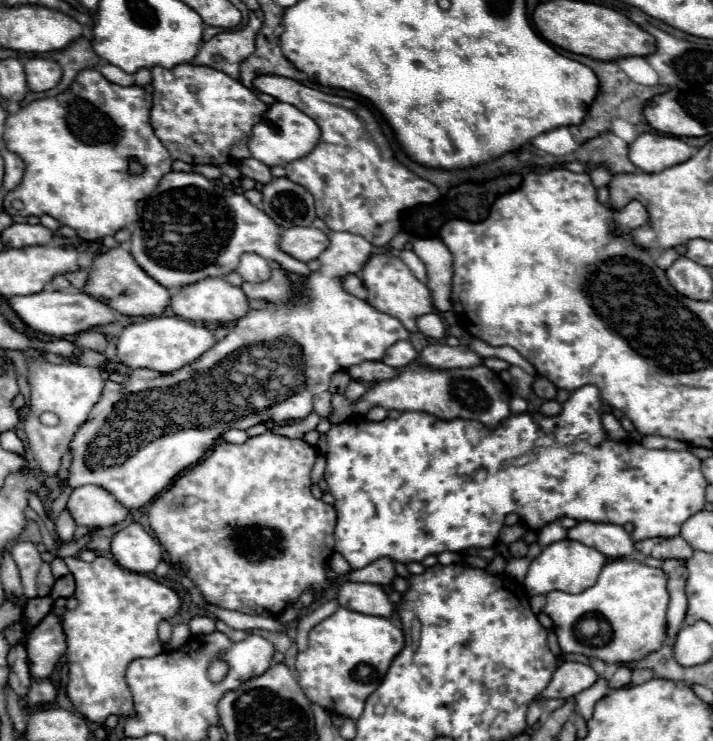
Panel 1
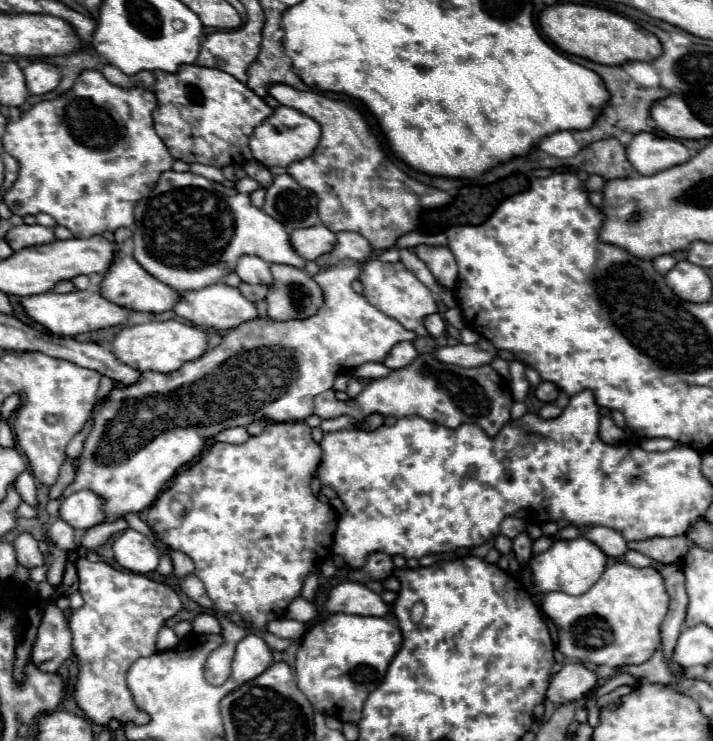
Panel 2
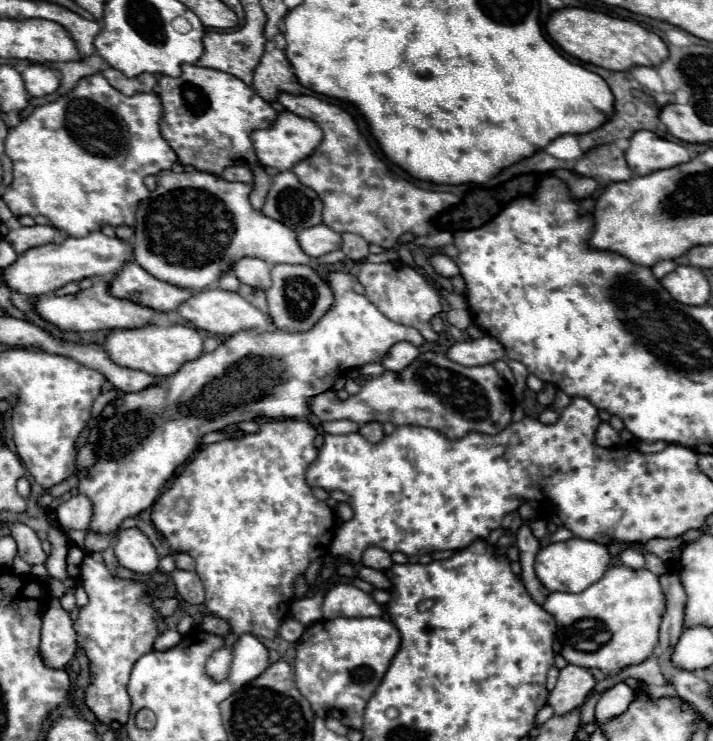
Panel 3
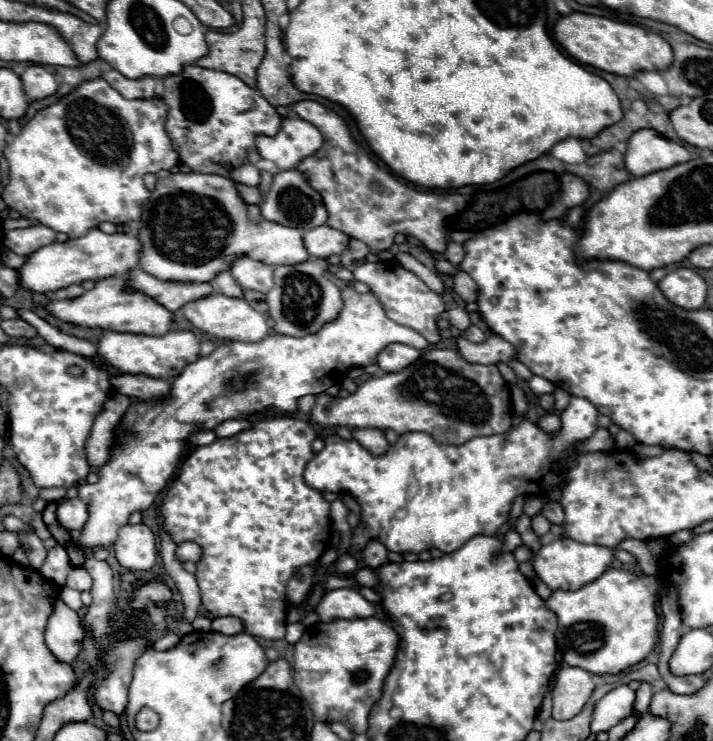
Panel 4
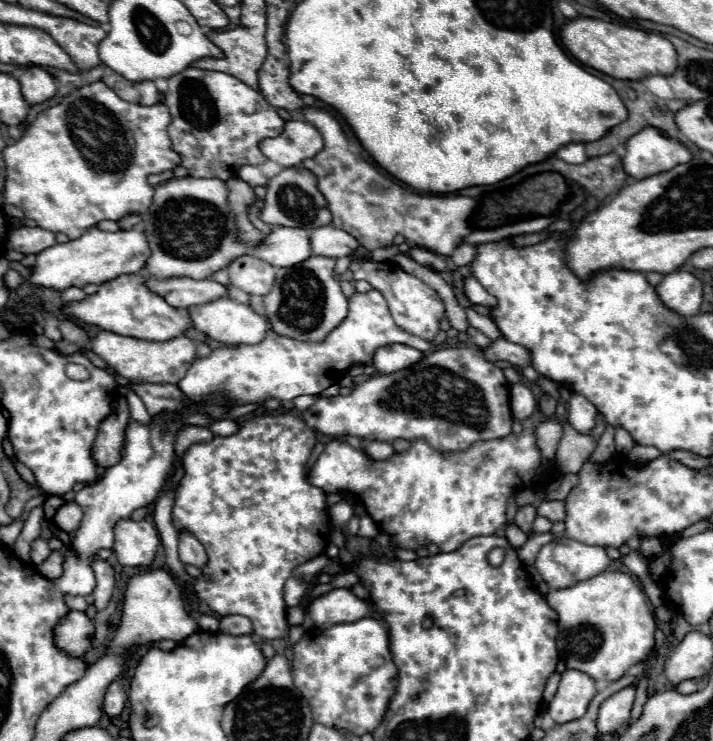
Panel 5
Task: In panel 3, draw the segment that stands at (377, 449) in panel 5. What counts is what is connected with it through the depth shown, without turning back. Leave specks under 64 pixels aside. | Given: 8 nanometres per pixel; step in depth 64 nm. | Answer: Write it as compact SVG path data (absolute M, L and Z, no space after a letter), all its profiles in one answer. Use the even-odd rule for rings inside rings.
M370 422L370 424L360 426L358 434L362 434L370 444L378 444L378 442L382 442L382 438L384 438L382 424L378 424L378 422Z

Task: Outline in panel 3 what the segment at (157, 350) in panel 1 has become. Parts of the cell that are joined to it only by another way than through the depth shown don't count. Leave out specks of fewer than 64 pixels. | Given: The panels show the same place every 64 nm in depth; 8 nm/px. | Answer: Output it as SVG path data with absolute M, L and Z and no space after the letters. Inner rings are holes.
M150 324L146 328L134 328L134 330L112 330L104 342L104 350L108 352L110 360L118 366L142 370L152 376L172 376L180 370L182 364L196 360L202 354L202 338L190 326Z

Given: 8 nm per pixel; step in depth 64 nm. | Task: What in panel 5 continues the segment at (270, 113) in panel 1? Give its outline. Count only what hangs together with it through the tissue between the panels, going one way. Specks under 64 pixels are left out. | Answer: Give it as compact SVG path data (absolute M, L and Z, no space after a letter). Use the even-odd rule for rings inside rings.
M304 120L286 122L286 128L280 136L260 142L260 150L266 158L274 160L282 168L300 166L304 160L314 158L324 148L320 132Z

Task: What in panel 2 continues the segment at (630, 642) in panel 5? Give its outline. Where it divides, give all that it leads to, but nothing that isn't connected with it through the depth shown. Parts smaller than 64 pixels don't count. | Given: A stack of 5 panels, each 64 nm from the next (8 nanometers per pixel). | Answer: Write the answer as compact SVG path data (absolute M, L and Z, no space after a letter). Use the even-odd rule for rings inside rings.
M614 562L602 574L602 578L584 594L570 596L566 592L550 592L542 600L542 610L552 618L558 628L558 650L578 662L590 662L596 666L622 668L628 664L646 662L660 646L660 622L668 612L668 594L658 570L634 568L626 562Z

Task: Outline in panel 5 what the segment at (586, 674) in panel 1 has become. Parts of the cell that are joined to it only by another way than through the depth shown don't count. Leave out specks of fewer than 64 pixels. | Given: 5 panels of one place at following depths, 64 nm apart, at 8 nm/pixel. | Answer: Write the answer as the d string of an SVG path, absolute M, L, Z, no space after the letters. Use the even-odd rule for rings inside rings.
M566 670L562 674L554 700L548 706L548 714L558 724L578 720L580 716L584 716L594 696L596 696L596 684L590 676L584 676L584 672Z

